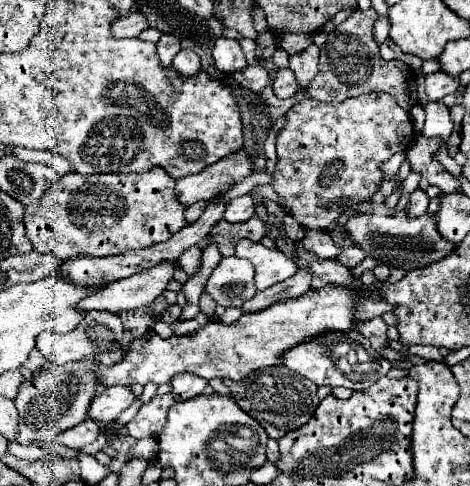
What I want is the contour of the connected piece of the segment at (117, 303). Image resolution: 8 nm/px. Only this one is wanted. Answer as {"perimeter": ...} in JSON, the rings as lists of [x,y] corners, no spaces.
{"perimeter":[[[161,262],[129,278],[111,282],[109,286],[103,286],[95,294],[83,298],[77,304],[77,310],[81,312],[107,310],[121,314],[125,310],[149,306],[167,288],[167,282],[173,278],[173,268],[175,268],[173,262]]]}

